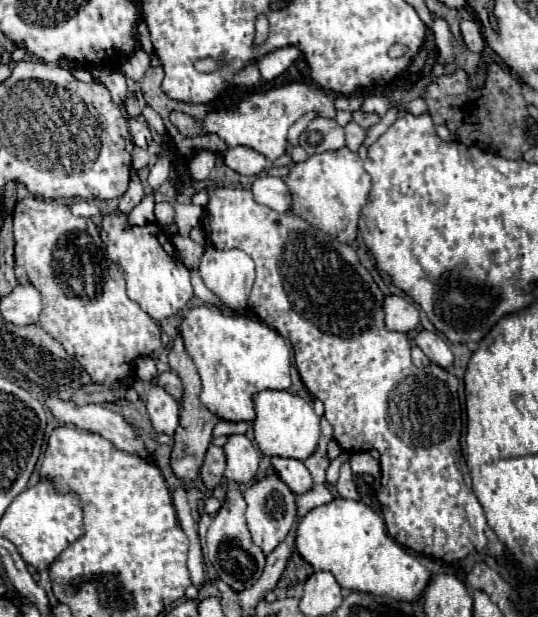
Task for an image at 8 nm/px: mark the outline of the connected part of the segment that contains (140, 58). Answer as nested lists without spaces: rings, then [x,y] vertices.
[[[136,49],[128,59],[124,59],[122,63],[122,73],[130,79],[130,81],[136,81],[140,83],[144,79],[144,73],[148,71],[150,67],[150,53],[142,51],[142,49]]]

